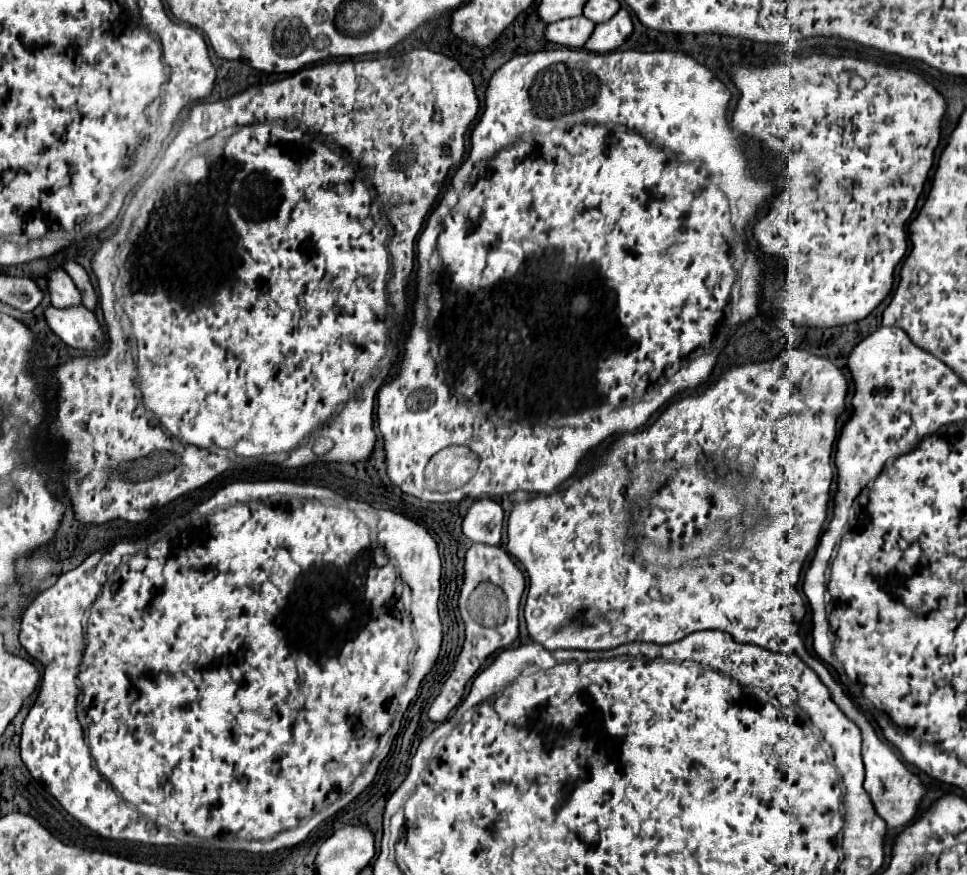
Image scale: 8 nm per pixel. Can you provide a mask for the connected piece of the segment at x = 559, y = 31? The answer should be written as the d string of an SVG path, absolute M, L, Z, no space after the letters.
M584 16L564 18L564 20L558 20L554 24L548 24L544 38L552 44L562 46L562 48L576 48L578 50L590 38L594 26L596 24Z

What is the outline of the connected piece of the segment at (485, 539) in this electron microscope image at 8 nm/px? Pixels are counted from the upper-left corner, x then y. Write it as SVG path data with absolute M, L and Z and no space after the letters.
M490 498L474 500L464 516L462 530L472 542L500 544L504 526L504 510Z

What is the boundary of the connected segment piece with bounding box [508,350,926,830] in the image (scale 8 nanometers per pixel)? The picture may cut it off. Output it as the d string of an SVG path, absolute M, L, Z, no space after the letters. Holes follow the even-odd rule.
M784 350L772 360L732 366L732 368L724 370L714 384L705 386L699 392L686 393L671 402L650 428L636 432L636 434L624 434L622 438L614 440L604 449L604 452L594 453L593 459L596 466L580 480L570 484L566 490L554 492L554 494L542 494L528 502L518 502L512 508L510 518L508 518L508 552L522 562L522 566L528 574L528 580L530 580L528 598L526 598L526 606L524 606L524 618L526 618L528 632L534 642L542 644L548 650L556 650L556 648L608 650L608 648L616 648L626 642L636 642L636 640L654 642L654 644L672 644L698 630L722 630L722 632L738 630L738 642L756 644L756 646L762 646L772 652L786 652L786 654L800 656L826 684L826 688L832 694L832 700L840 706L840 710L860 728L862 740L864 740L862 758L864 758L864 766L866 766L864 790L868 792L876 814L888 824L888 828L894 830L894 828L902 828L902 826L908 826L910 822L914 822L914 818L920 812L920 804L926 794L926 786L922 784L918 774L914 774L906 768L906 764L898 758L898 754L892 750L892 746L886 744L884 740L880 740L874 726L844 694L844 688L832 678L828 668L818 658L814 658L806 652L804 642L798 636L798 626L806 614L806 606L804 606L804 600L796 586L800 582L802 566L804 566L808 554L816 548L822 524L826 522L830 484L834 478L832 466L830 466L830 454L832 454L838 435L838 420L846 412L846 396L848 396L848 380L844 376L844 372L836 364L832 364L828 358L808 354L806 350ZM672 464L694 464L694 466L672 468ZM770 552L776 552L776 558L778 558L776 562L766 562L766 554L770 556ZM689 566L694 568L694 580L700 580L700 576L702 576L702 580L700 580L702 592L694 592L694 588L692 588L692 592L686 592L686 588L684 588L680 592L670 592L668 596L662 596L660 600L652 600L648 596L648 590L654 586L654 578L656 578L656 582L668 580L668 586L672 590L672 572L680 569L686 572L686 567Z

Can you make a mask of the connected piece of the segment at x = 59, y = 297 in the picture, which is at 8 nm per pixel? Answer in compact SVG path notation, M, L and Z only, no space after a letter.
M52 268L48 272L48 290L50 290L50 302L56 308L68 308L80 304L80 292L74 288L72 278L62 268Z

